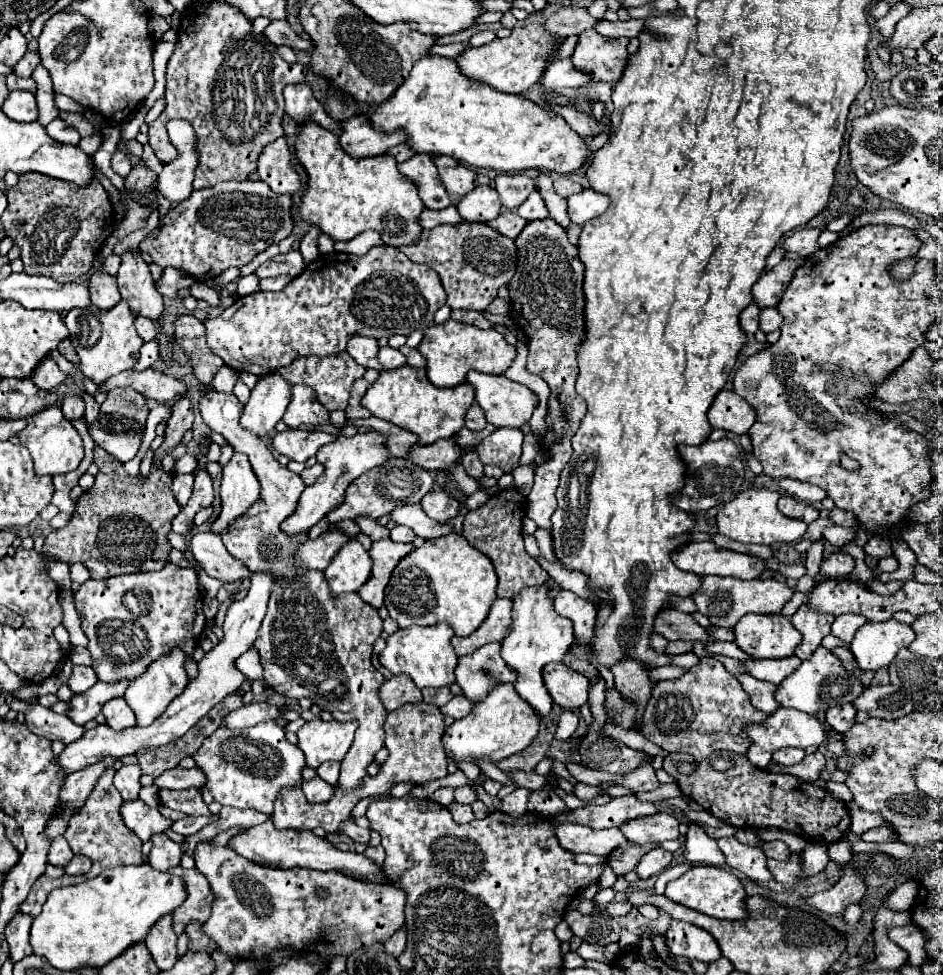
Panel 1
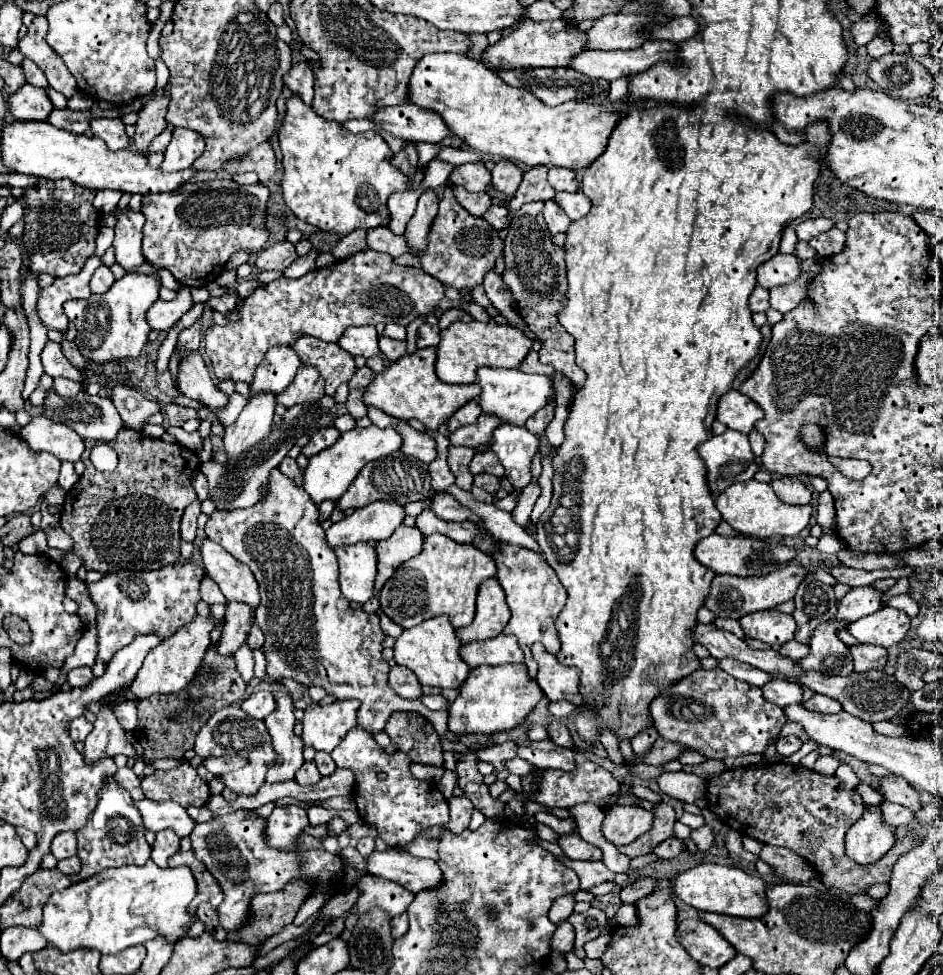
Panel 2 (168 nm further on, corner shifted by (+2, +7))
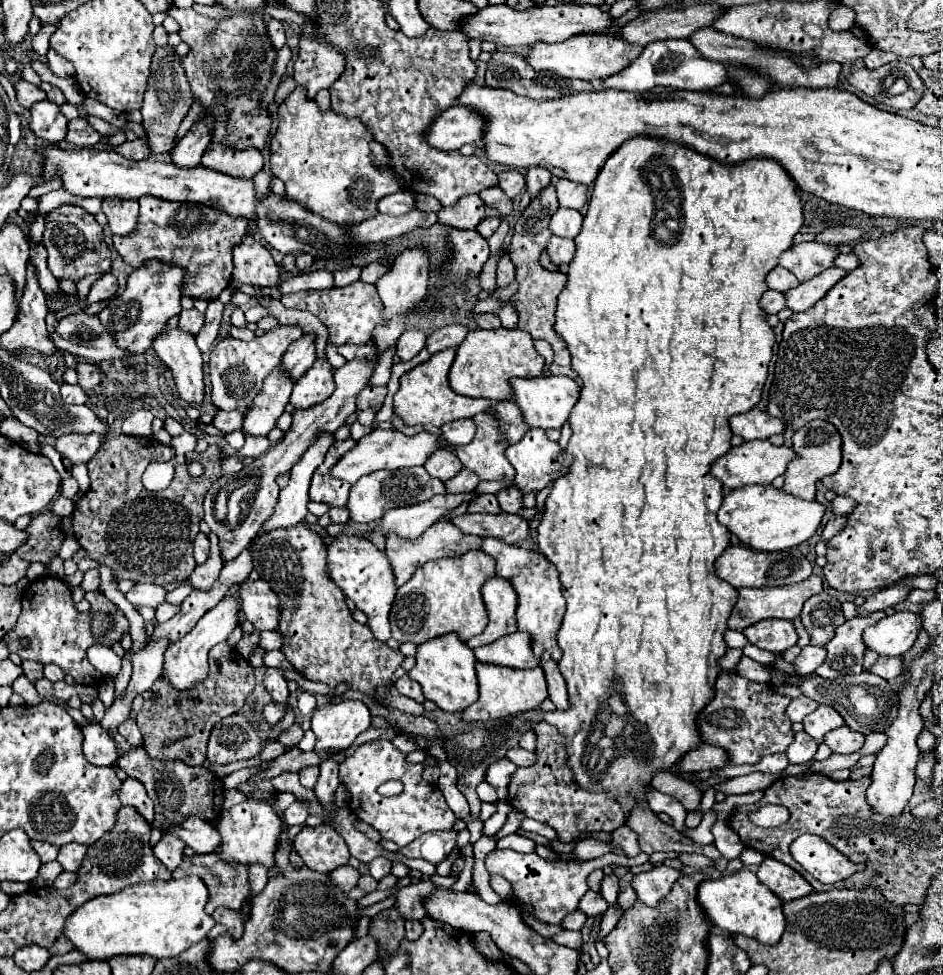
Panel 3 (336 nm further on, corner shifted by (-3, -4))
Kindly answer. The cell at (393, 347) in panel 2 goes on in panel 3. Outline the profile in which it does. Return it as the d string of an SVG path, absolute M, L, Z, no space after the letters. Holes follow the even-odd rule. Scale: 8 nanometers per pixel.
M407 329L397 343L397 355L401 357L401 361L409 361L413 359L421 349L425 347L425 333L417 331L417 329Z

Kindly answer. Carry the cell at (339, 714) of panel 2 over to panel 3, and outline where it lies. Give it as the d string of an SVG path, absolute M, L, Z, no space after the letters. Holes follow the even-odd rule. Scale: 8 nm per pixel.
M361 701L327 703L313 711L311 731L317 737L315 749L347 749L359 733L371 727L371 713Z

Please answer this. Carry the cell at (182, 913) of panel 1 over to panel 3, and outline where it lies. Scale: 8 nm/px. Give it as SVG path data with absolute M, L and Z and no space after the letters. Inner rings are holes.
M217 853L211 855L191 855L183 857L179 869L173 871L173 877L185 877L185 875L197 875L209 889L209 903L207 913L213 913L217 907L227 909L241 909L243 903L251 897L251 885L249 885L249 865L245 863L231 863L223 861Z

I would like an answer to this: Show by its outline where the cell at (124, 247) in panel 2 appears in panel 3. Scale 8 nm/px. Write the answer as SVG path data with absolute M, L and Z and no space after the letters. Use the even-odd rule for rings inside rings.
M109 197L109 199L103 199L103 213L107 215L113 235L125 235L125 233L131 233L137 225L139 203L133 199Z

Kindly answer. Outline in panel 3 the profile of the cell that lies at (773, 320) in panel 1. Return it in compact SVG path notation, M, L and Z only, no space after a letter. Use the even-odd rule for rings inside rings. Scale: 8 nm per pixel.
M831 267L827 269L825 273L797 285L795 289L789 289L787 291L787 307L793 309L793 311L805 311L809 307L813 307L819 299L825 297L825 293L837 283L841 281L843 277L847 275L845 269L839 269L839 267Z

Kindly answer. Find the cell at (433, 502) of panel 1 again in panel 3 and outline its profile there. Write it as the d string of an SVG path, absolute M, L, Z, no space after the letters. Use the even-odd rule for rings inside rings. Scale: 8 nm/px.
M465 513L459 515L451 521L457 525L463 533L467 535L477 535L477 537L495 537L503 543L521 543L527 539L531 531L529 519L523 519L519 515L509 515L509 513L497 513L497 515L487 515L487 513Z

